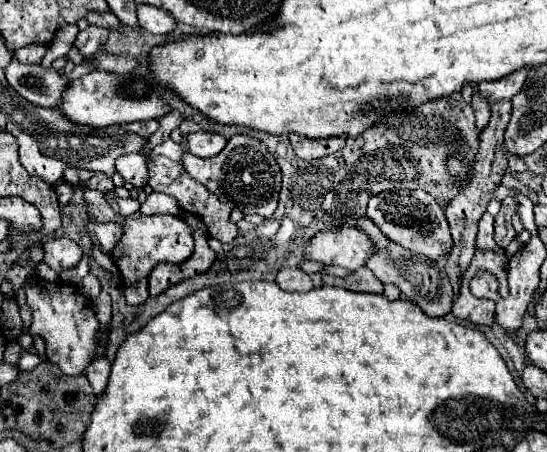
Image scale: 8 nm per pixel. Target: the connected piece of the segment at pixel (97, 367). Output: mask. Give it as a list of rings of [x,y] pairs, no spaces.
[[[97,357],[91,361],[91,365],[85,369],[85,375],[95,391],[95,395],[99,395],[105,387],[107,387],[107,379],[109,379],[109,367],[111,363],[107,361],[107,357]]]

